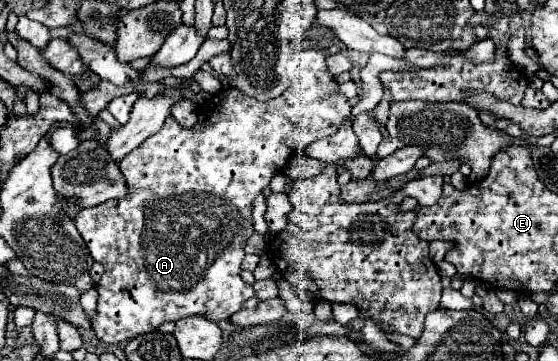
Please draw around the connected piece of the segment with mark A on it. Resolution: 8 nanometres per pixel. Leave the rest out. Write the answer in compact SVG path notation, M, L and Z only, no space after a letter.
M309 50L309 52L301 52L301 66L305 66L297 76L297 80L285 90L285 94L273 98L273 100L267 100L267 102L259 102L255 98L249 98L245 94L241 94L237 88L225 88L221 92L215 94L215 98L209 98L205 104L199 106L197 110L197 124L193 128L183 128L175 122L173 116L169 116L163 124L163 128L149 136L137 150L133 150L129 156L125 156L121 162L119 162L119 168L121 168L121 174L125 178L125 184L127 184L127 196L121 198L121 200L107 200L99 206L93 206L93 208L87 208L87 210L79 210L77 216L75 216L75 224L77 224L77 230L81 232L89 252L91 252L91 258L99 264L103 264L105 268L105 274L101 276L101 280L97 282L97 292L99 292L99 300L97 300L97 314L95 318L91 320L93 324L93 330L97 334L99 340L107 342L107 344L123 344L123 342L129 342L133 340L135 336L139 334L147 334L151 330L155 330L159 324L163 322L177 322L181 318L189 318L189 316L207 316L209 320L213 322L219 322L219 320L227 320L231 314L235 314L237 310L241 310L241 304L249 298L255 296L253 288L249 284L245 284L241 280L241 262L243 262L243 248L245 248L245 242L247 238L253 234L253 220L251 220L251 210L253 210L253 198L257 194L261 194L261 190L265 186L269 186L273 174L277 172L283 172L287 162L291 160L293 154L300 154L317 138L325 138L325 136L331 136L335 134L335 130L341 126L341 122L345 120L345 116L351 112L351 106L347 102L347 98L335 94L337 90L337 80L329 74L327 66L325 66L325 54L323 52L317 52L317 50Z

